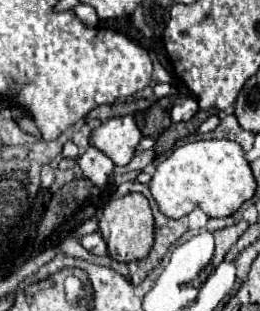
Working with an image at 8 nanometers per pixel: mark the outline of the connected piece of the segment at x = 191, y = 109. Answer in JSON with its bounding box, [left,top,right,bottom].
[171,99,199,123]

